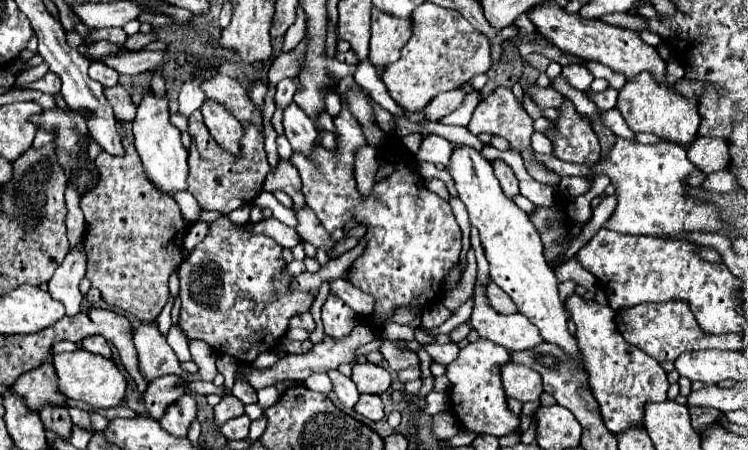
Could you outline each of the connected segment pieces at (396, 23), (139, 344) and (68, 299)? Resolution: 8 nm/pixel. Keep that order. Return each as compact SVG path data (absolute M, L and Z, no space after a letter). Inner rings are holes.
M377 8L371 10L371 44L369 60L375 68L383 68L399 60L399 50L413 34L411 18L395 18Z
M157 324L139 326L133 336L133 344L139 358L139 372L143 380L151 382L165 374L185 374L179 366L179 358L167 344L165 336L159 334Z
M83 242L67 254L63 264L55 270L49 280L49 294L65 306L65 316L75 316L79 312L83 296L79 294L79 280L85 276L87 254Z

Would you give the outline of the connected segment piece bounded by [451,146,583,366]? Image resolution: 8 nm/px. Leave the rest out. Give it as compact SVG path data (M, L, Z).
M459 146L451 152L451 176L455 180L455 190L469 212L471 224L481 234L481 244L491 266L491 280L505 290L515 302L517 310L539 328L545 342L561 346L567 350L567 354L571 354L573 362L583 366L577 342L567 332L567 310L559 300L557 280L545 262L543 242L535 224L499 190L499 180L493 174L493 166L475 148Z

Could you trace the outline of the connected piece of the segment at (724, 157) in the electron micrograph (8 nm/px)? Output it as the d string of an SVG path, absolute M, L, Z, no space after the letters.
M697 138L693 146L687 150L689 162L705 174L725 170L729 166L729 150L727 142L721 138Z

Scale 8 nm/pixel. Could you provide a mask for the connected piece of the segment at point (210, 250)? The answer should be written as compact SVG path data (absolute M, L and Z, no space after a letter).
M227 216L217 218L209 224L205 238L189 252L187 260L179 266L181 282L181 314L179 328L185 332L187 340L203 340L217 354L233 356L239 364L253 364L261 352L273 350L273 346L285 336L289 320L303 312L309 312L313 304L311 292L289 288L289 278L285 278L285 260L281 256L281 246L263 234L251 234L241 226L235 226Z

